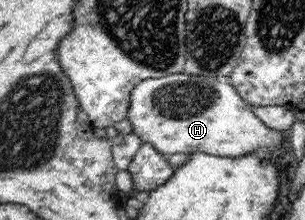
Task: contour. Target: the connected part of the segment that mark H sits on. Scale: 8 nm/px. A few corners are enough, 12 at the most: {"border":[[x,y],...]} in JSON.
{"border":[[228,79],[135,85],[131,133],[163,155],[267,155],[267,127]]}

